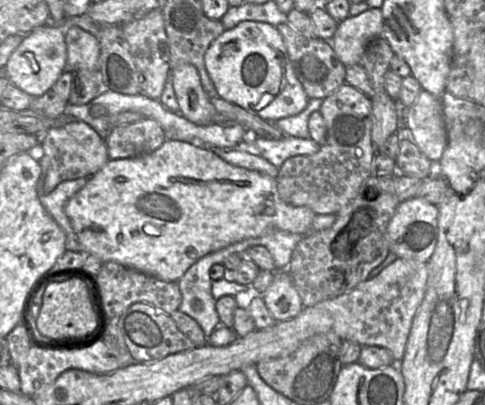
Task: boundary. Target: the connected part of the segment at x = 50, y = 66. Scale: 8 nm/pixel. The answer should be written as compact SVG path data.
M51 23L25 34L6 63L7 78L10 82L33 97L38 97L51 89L65 69L67 69L65 30Z

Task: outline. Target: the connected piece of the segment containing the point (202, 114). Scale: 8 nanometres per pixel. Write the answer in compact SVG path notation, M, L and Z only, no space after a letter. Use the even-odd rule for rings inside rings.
M181 64L172 70L172 83L180 114L197 125L209 125L217 113L204 91L199 73L192 64Z

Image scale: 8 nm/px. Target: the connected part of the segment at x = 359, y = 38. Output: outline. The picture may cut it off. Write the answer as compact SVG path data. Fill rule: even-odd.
M370 8L340 22L330 43L345 67L359 65L368 45L382 32L381 8Z

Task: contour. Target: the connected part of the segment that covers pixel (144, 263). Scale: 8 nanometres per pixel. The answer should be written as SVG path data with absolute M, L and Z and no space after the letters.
M166 139L155 151L131 158L108 159L105 165L90 176L86 184L66 203L65 212L80 242L81 252L94 255L102 262L114 261L131 269L152 275L161 280L177 282L191 265L205 255L248 238L278 229L305 235L311 231L316 213L306 206L293 206L284 202L277 189L277 180L265 173L232 165L218 156L210 147L198 147L188 142Z

